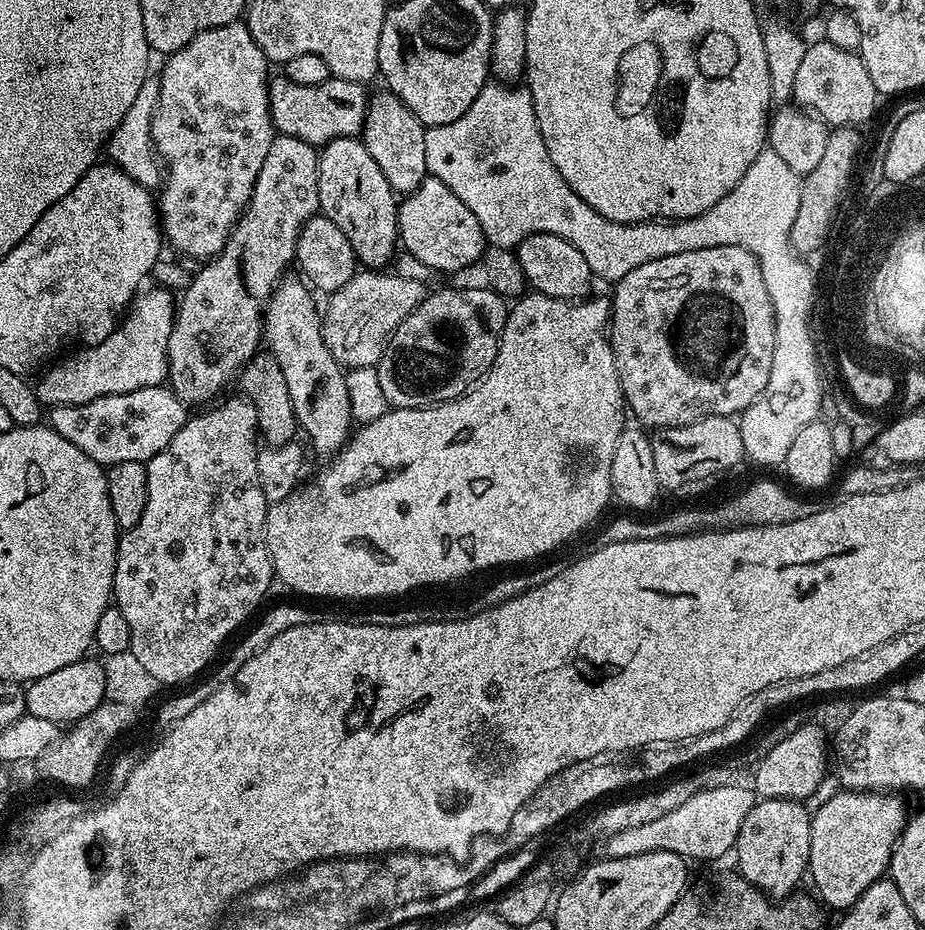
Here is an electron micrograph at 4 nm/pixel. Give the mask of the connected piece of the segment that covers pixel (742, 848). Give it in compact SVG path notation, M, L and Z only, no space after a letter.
M782 798L757 799L756 805L750 810L750 814L746 814L745 820L742 822L742 830L738 830L738 838L736 839L736 847L734 849L734 857L736 856L736 864L740 867L739 875L745 880L747 884L754 885L759 888L765 896L771 898L773 901L779 902L791 895L793 895L796 883L800 879L805 879L808 870L808 859L810 858L810 830L812 829L812 817L809 809L804 809L805 805L798 800L783 800Z

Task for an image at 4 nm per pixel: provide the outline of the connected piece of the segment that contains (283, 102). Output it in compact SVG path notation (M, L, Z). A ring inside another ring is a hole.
M283 74L268 81L268 101L273 129L279 135L298 138L313 146L323 146L339 136L359 137L364 131L369 89L349 80L331 79L318 86L298 86Z

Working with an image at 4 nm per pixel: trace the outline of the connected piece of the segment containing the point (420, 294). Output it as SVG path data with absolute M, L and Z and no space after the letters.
M357 271L346 286L327 297L328 309L322 312L322 331L330 354L345 370L375 368L394 330L424 301L425 295L425 284L397 276L395 271Z

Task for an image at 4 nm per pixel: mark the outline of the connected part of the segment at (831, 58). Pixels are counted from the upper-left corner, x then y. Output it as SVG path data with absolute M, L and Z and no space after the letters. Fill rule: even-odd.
M823 38L817 40L817 44L814 44L814 42L808 44L806 55L802 57L802 62L800 63L800 67L798 69L798 75L794 77L794 86L792 87L792 100L795 101L795 103L799 105L801 109L807 110L809 113L811 113L811 115L823 120L825 124L831 126L832 128L861 126L860 124L866 123L867 120L870 119L871 116L876 112L876 99L878 99L878 93L876 87L874 86L874 82L870 82L870 70L866 70L866 66L862 62L862 58L860 57L859 52L841 50L839 46L834 46L830 43L830 41Z

